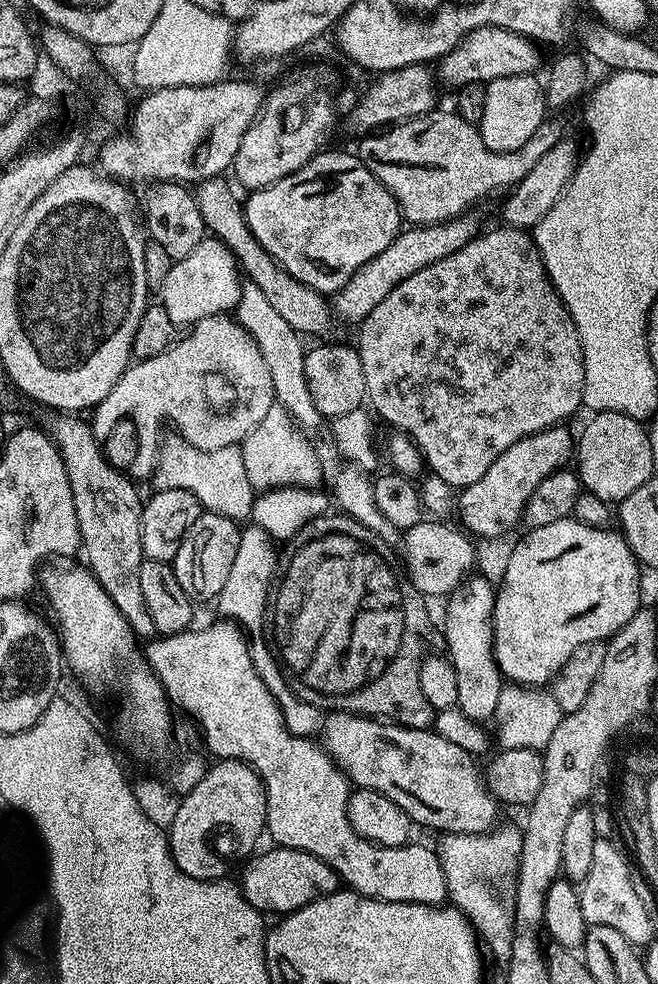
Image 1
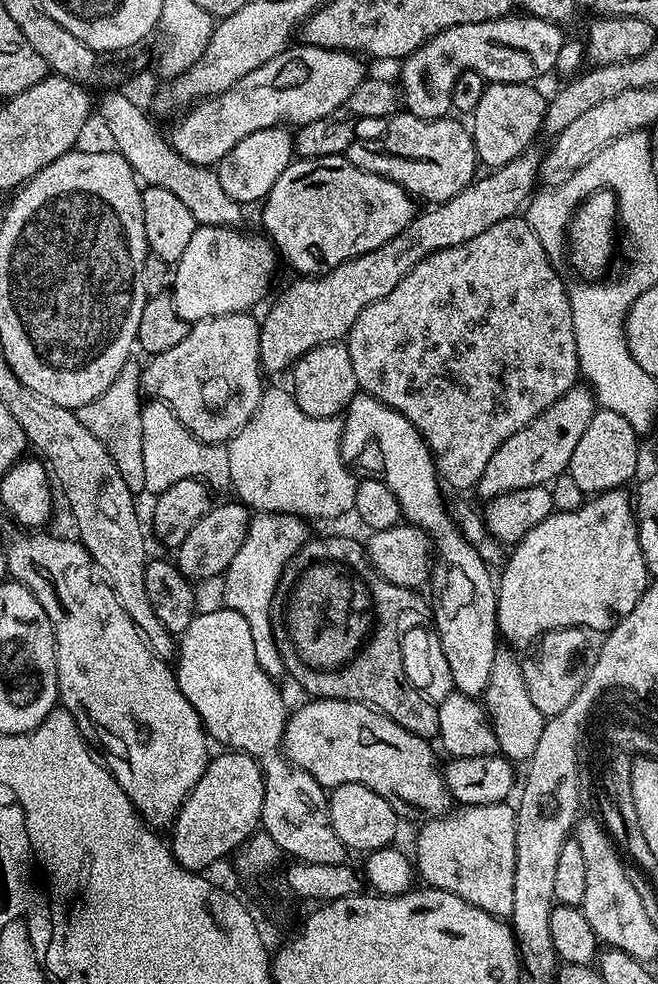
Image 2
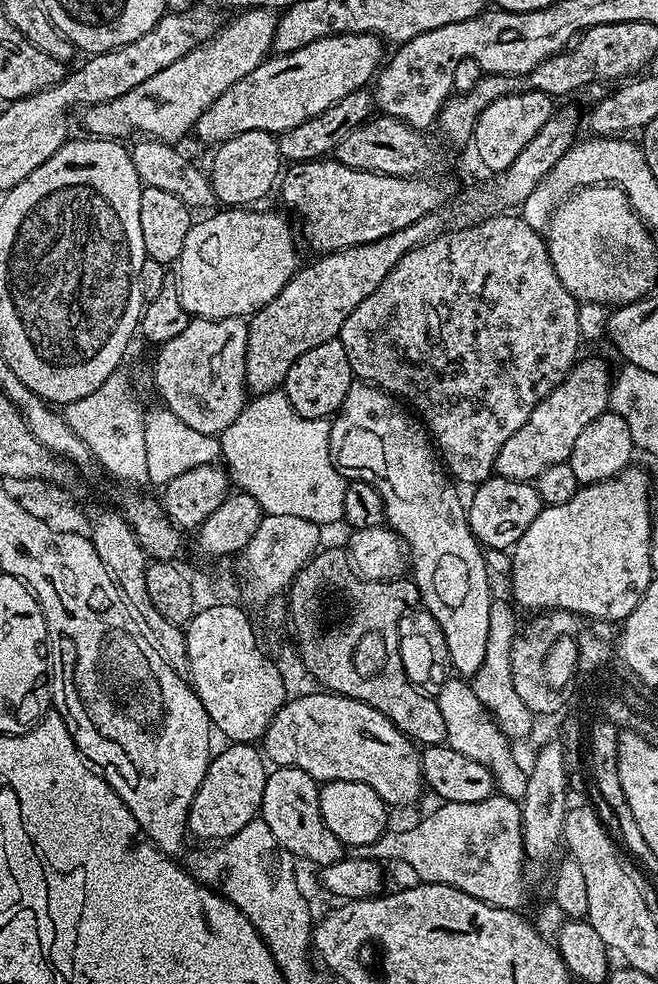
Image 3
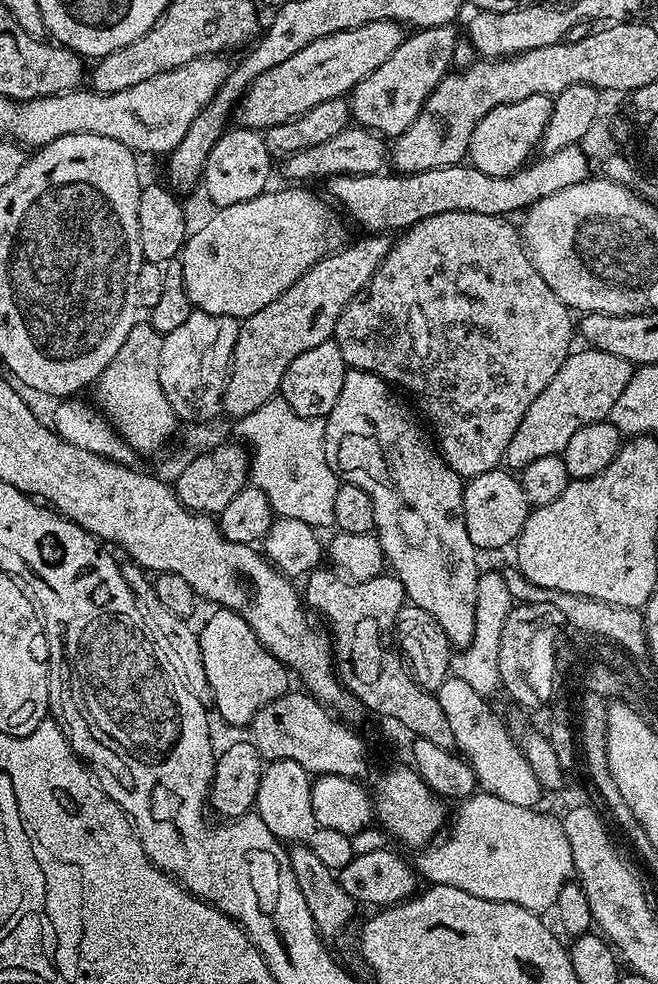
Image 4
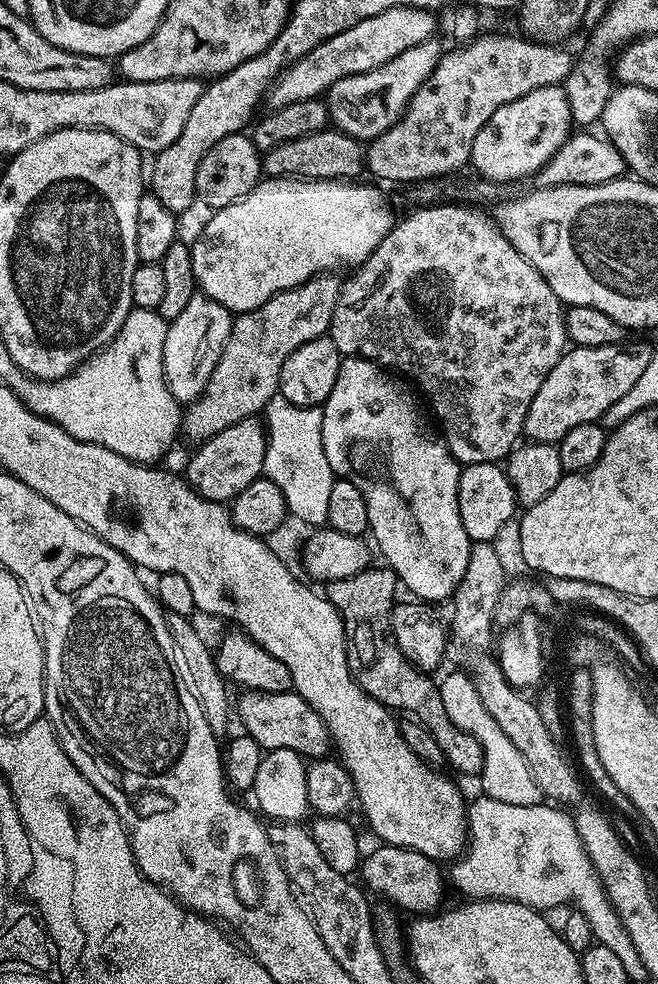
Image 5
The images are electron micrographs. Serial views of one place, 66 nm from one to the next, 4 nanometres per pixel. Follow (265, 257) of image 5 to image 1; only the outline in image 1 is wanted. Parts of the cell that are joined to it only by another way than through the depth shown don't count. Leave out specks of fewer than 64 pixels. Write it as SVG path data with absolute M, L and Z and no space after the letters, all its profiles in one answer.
M205 238L186 254L186 258L173 263L158 296L166 314L170 314L170 322L177 326L191 326L207 316L231 313L240 302L241 291L242 273L232 249L218 239Z

